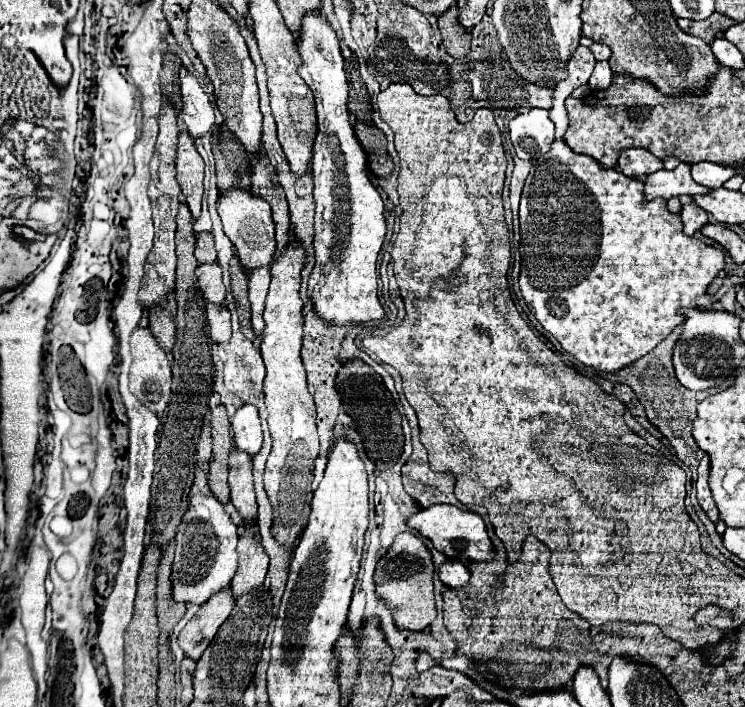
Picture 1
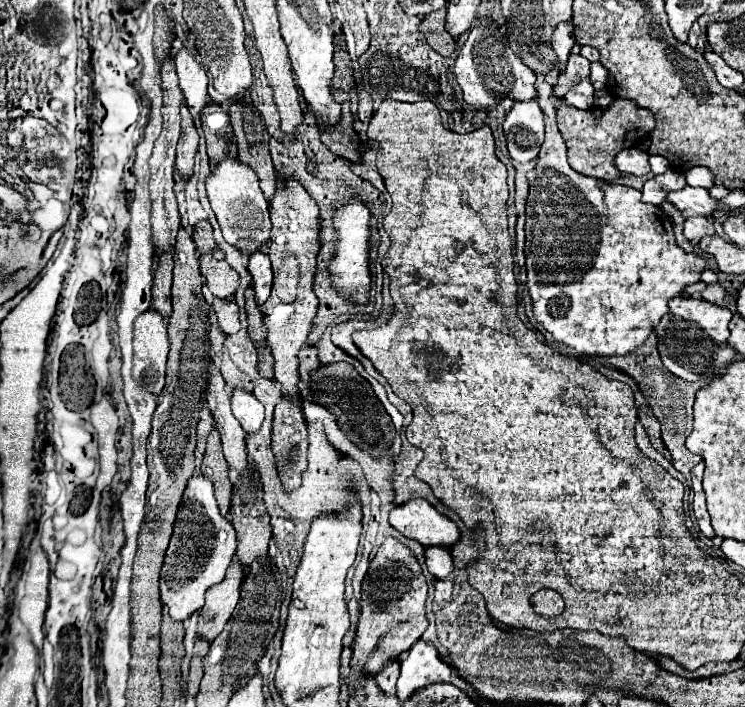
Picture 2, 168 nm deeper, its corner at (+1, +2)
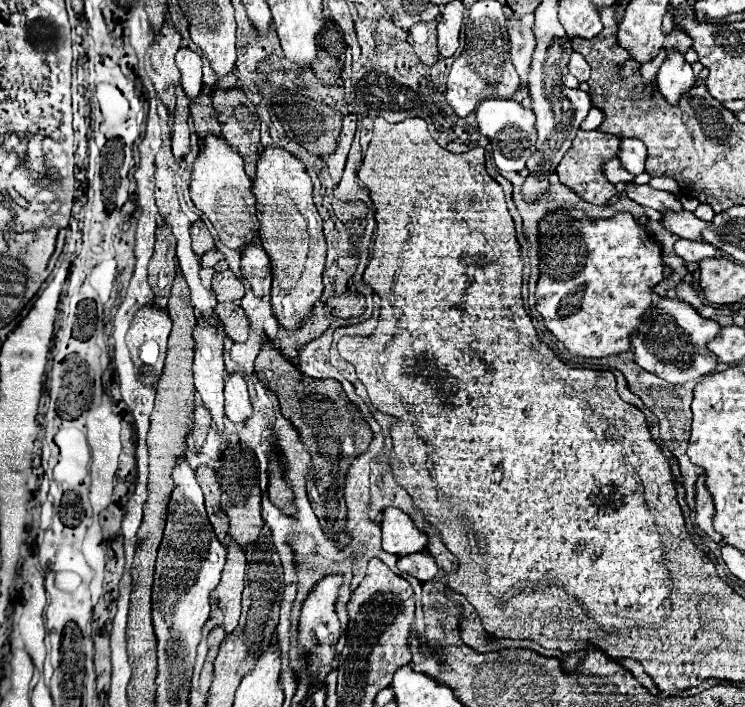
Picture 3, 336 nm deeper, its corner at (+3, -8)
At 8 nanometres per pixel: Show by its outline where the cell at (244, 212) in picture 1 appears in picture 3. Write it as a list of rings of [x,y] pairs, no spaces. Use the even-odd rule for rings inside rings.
[[[208,133],[202,139],[200,153],[192,165],[190,199],[210,219],[220,241],[230,249],[240,249],[240,247],[246,247],[248,243],[254,243],[258,235],[256,199],[250,187],[252,187],[252,181],[244,173],[244,163],[238,151],[226,139],[214,133]]]

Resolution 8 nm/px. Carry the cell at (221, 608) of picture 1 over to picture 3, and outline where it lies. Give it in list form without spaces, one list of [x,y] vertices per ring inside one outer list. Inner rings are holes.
[[[230,541],[226,547],[226,567],[222,571],[222,579],[218,587],[210,593],[210,601],[214,609],[220,609],[224,613],[222,627],[226,633],[232,633],[238,625],[240,617],[240,599],[244,589],[244,573],[246,573],[246,557],[242,547],[236,541]]]

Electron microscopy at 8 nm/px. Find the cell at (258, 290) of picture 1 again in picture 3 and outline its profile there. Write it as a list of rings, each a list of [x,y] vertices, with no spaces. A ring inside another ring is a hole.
[[[248,245],[242,251],[242,273],[250,281],[256,297],[264,297],[270,293],[272,283],[272,267],[266,251],[258,245]]]

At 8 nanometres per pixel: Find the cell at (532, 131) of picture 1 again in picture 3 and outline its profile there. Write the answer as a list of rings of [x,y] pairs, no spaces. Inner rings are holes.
[[[484,99],[476,107],[478,131],[492,145],[492,159],[500,171],[522,171],[528,157],[536,151],[536,115],[514,99]]]

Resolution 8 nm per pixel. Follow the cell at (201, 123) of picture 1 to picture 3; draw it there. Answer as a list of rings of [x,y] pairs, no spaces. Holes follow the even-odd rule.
[[[182,47],[176,53],[176,65],[182,73],[182,87],[190,99],[196,99],[202,89],[202,59],[196,51]]]

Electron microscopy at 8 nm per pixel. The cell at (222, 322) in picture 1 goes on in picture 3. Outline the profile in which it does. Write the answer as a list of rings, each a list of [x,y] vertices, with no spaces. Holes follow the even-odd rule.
[[[226,301],[226,303],[218,303],[218,307],[214,309],[216,315],[222,319],[224,329],[228,331],[228,337],[236,343],[244,343],[248,339],[248,317],[244,313],[244,309],[240,307],[238,301]]]

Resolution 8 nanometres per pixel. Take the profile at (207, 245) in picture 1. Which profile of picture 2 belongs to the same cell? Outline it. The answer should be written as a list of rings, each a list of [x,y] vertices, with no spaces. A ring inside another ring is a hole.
[[[200,221],[200,223],[194,225],[192,239],[196,243],[198,253],[210,253],[210,251],[216,249],[216,241],[212,237],[212,225],[208,221]]]

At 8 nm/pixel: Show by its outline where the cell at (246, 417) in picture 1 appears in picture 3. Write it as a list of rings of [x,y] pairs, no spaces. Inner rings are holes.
[[[228,373],[224,379],[226,397],[226,417],[234,423],[242,423],[252,415],[252,405],[248,399],[248,387],[242,373]]]

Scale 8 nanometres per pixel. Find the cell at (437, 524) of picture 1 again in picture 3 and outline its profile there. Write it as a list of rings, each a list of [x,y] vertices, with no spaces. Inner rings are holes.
[[[386,507],[384,517],[380,521],[382,527],[382,549],[386,553],[394,553],[398,557],[410,555],[426,549],[426,535],[416,529],[412,519],[404,515],[404,511],[396,507]]]

